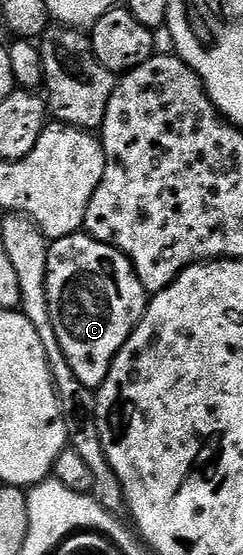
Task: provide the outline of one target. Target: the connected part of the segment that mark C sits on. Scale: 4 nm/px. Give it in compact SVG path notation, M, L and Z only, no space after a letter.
M87 232L57 238L48 247L46 292L50 300L50 320L54 320L58 344L62 344L62 352L66 360L70 360L70 368L74 368L74 376L78 376L82 384L100 387L110 372L116 354L126 344L137 324L143 320L150 301L142 280L138 280L132 259L127 258L117 246L91 238Z

